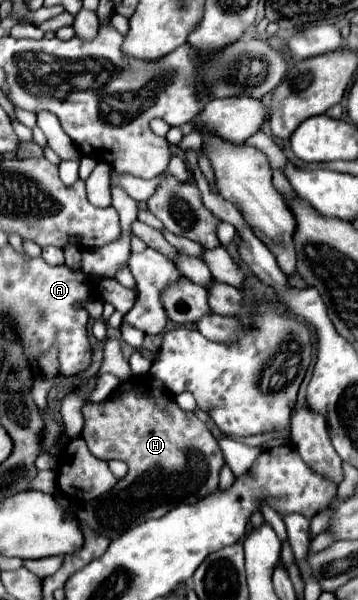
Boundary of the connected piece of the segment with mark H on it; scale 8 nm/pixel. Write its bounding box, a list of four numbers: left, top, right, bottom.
[76,373,224,539]

